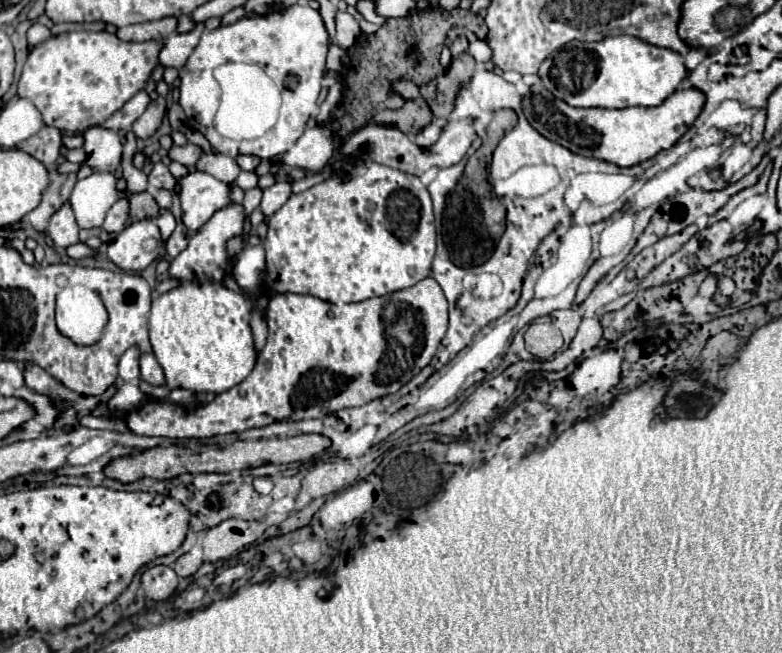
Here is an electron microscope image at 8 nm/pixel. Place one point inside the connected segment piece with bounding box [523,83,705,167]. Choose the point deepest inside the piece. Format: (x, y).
(624, 137)

